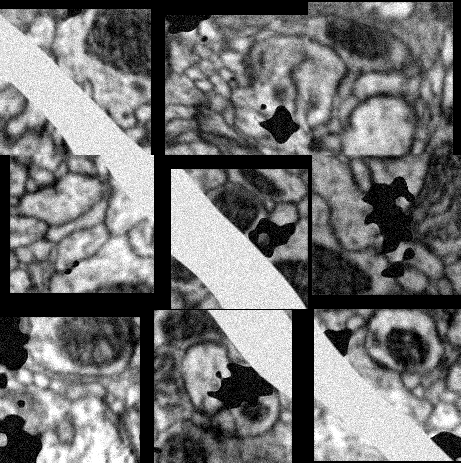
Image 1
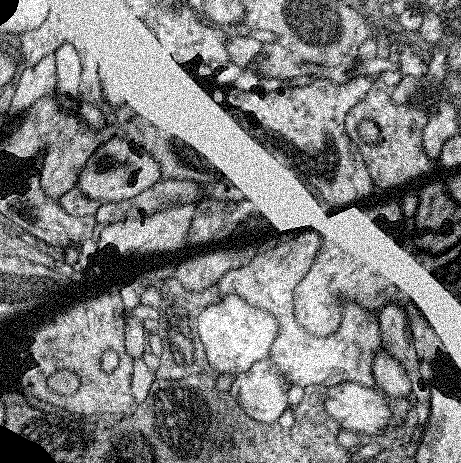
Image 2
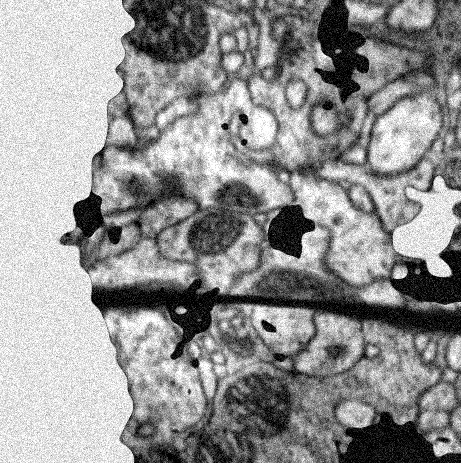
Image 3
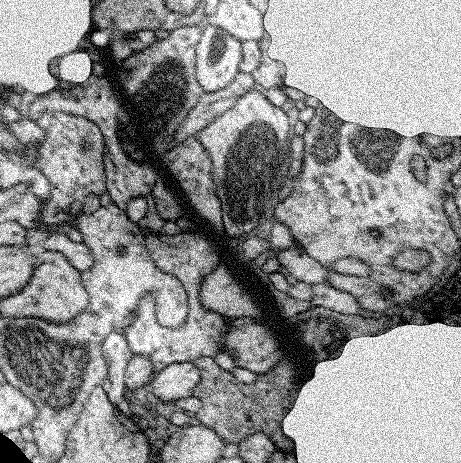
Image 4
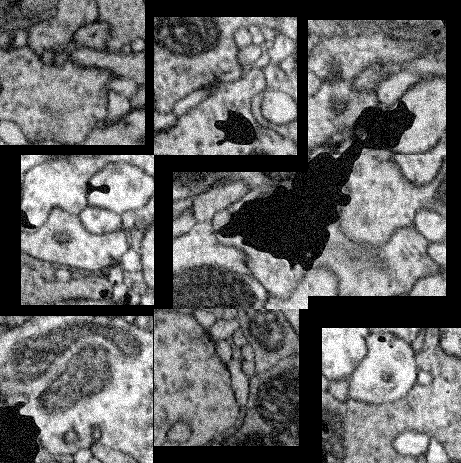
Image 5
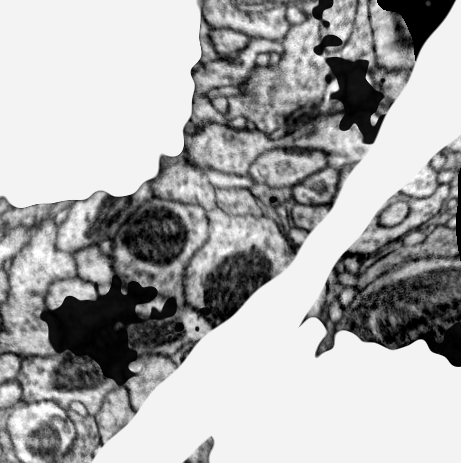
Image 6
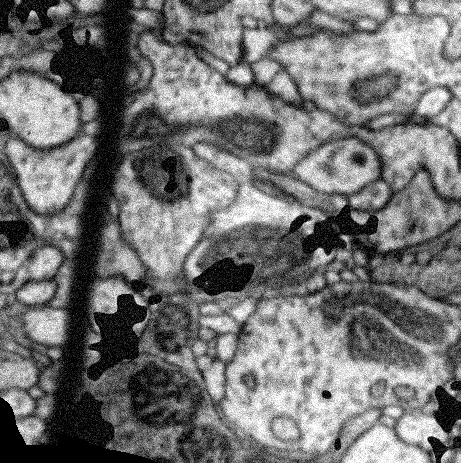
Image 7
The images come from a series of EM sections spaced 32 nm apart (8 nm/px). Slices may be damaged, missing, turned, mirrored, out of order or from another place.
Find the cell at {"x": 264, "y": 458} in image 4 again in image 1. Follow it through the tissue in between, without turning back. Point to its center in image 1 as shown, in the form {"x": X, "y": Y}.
{"x": 445, "y": 416}

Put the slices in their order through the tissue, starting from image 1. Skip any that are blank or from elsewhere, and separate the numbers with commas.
1, 6, 3, 5, 7, 2, 4

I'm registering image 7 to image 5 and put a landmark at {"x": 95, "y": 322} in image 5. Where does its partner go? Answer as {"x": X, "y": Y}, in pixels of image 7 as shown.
{"x": 362, "y": 292}

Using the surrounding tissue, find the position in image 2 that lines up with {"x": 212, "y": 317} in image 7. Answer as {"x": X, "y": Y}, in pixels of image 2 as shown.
{"x": 148, "y": 309}

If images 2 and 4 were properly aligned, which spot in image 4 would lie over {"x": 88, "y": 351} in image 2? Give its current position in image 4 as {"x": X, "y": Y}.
{"x": 368, "y": 249}

